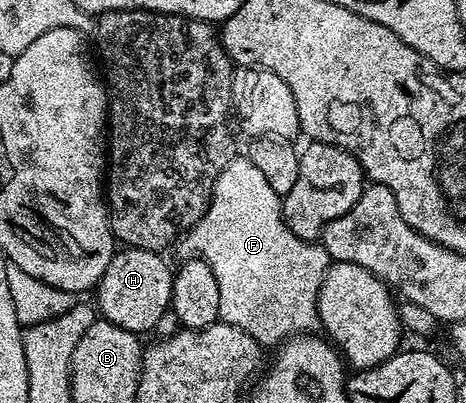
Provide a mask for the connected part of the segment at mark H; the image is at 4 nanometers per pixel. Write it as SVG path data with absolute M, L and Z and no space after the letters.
M131 248L117 249L113 254L102 280L94 287L94 305L99 317L105 318L110 324L118 324L118 328L126 328L126 332L134 332L137 336L155 331L162 312L169 310L172 304L173 267L168 267L163 253L155 250L134 250Z

